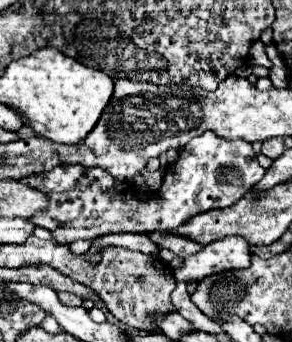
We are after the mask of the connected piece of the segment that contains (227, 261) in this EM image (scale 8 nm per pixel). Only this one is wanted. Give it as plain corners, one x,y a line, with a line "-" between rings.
229,235
205,245
199,253
185,259
181,269
173,271
179,281
201,281
207,275
227,269
247,269
251,265
249,243
239,235

